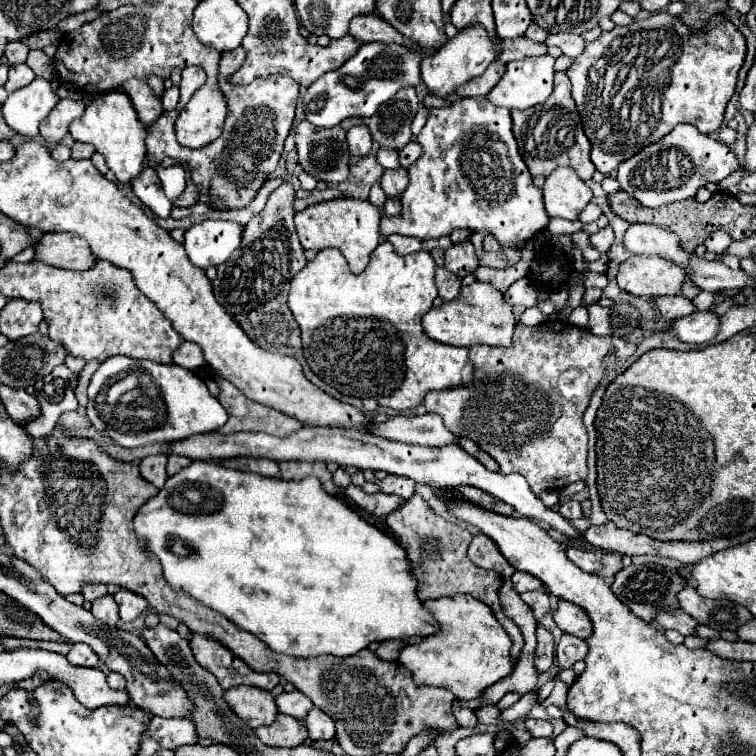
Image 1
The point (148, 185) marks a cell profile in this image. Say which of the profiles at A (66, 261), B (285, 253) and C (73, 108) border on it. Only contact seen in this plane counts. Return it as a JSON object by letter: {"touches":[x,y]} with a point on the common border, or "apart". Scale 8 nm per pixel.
{"A":"apart","B":"apart","C":"apart"}

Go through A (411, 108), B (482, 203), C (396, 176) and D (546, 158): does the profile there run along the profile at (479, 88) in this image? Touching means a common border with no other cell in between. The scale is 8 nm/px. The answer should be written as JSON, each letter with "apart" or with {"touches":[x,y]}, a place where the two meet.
{"A":"apart","B":{"touches":[474,96]},"C":"apart","D":"apart"}

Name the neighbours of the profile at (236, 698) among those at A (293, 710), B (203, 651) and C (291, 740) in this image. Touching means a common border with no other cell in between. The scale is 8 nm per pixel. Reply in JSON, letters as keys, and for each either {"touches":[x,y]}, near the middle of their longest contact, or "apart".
{"A":{"touches":[276,705]},"B":{"touches":[249,685]},"C":{"touches":[267,724]}}

